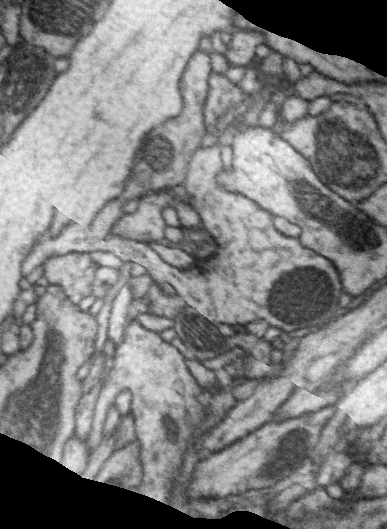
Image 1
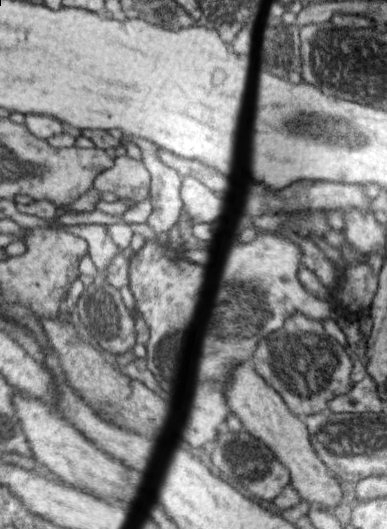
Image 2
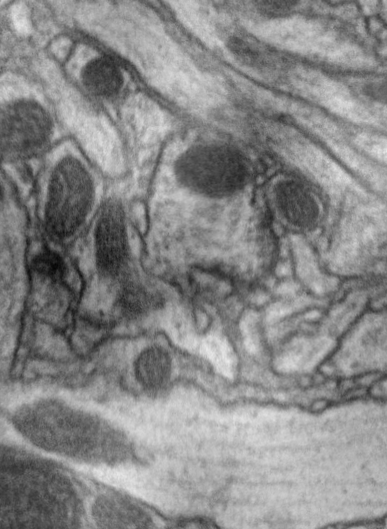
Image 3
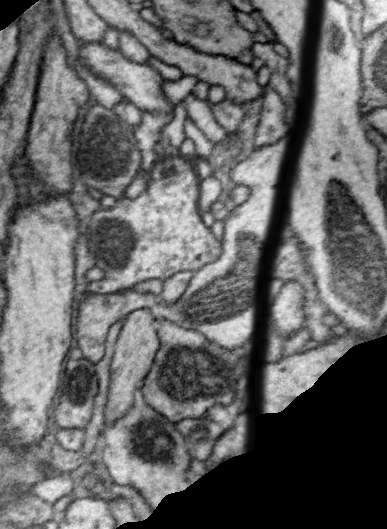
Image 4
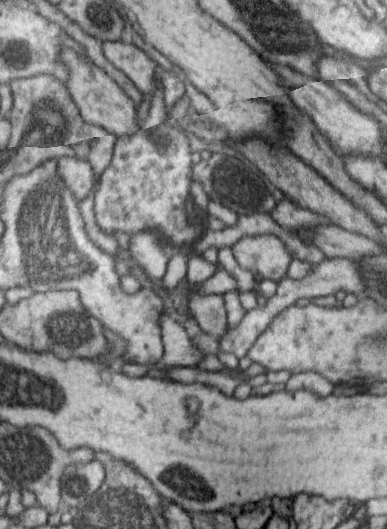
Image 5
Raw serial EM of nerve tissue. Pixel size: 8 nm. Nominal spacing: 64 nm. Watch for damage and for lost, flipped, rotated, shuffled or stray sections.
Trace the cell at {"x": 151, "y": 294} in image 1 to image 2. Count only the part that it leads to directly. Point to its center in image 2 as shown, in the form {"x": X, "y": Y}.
{"x": 118, "y": 274}

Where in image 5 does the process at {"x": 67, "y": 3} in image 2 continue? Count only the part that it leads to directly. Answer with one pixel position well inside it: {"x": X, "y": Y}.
{"x": 248, "y": 522}

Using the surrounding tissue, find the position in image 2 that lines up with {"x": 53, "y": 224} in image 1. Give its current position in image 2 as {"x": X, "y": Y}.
{"x": 178, "y": 156}

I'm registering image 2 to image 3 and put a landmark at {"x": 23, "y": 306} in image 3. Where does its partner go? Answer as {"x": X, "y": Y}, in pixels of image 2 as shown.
{"x": 379, "y": 273}

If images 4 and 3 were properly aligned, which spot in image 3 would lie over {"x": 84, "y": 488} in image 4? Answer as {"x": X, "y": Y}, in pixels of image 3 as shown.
{"x": 8, "y": 39}

